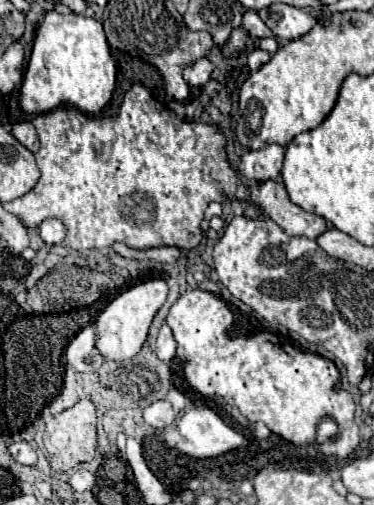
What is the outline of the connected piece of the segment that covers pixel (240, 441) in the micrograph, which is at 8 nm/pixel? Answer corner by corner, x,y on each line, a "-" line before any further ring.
193,407
183,413
177,427
183,435
177,449
195,459
219,457
245,445
245,437
225,425
223,419
209,407

